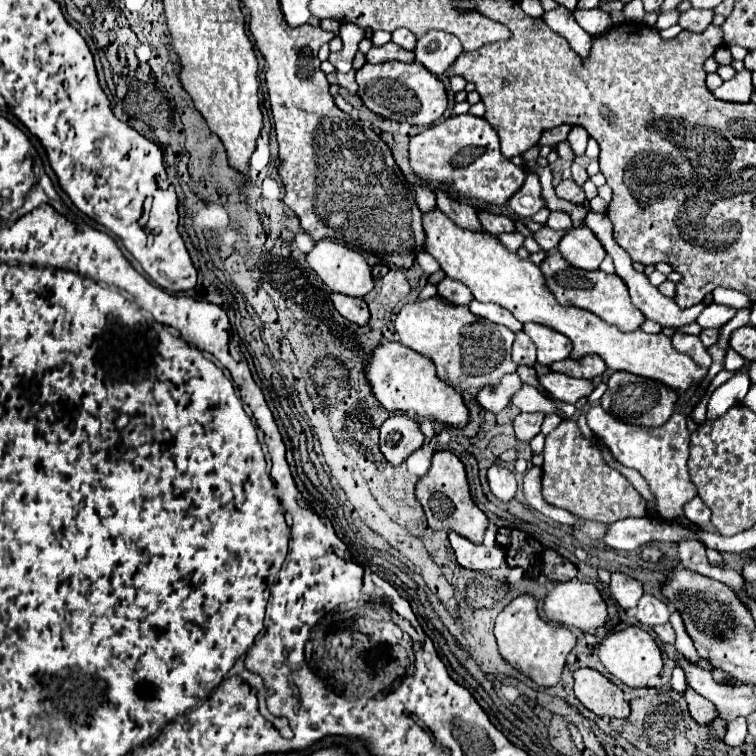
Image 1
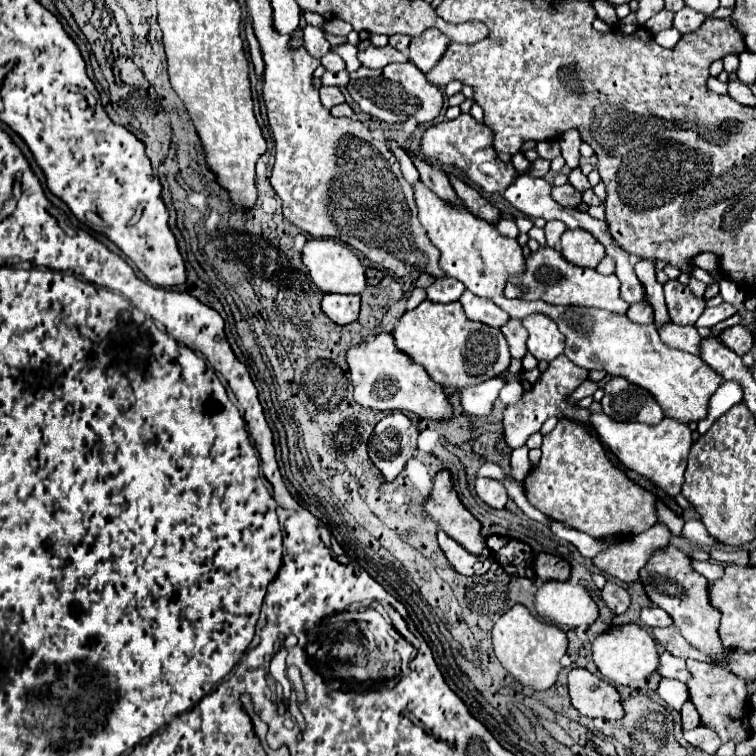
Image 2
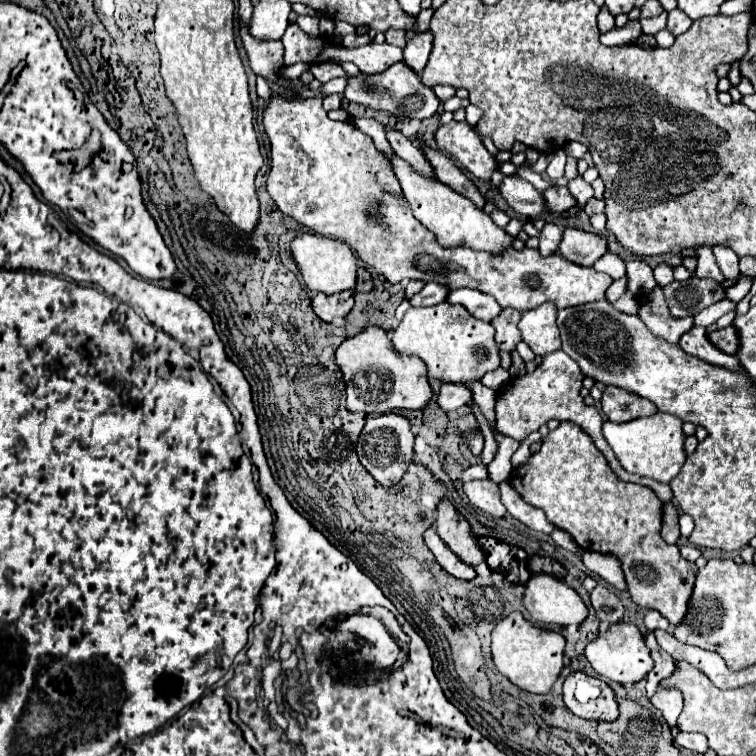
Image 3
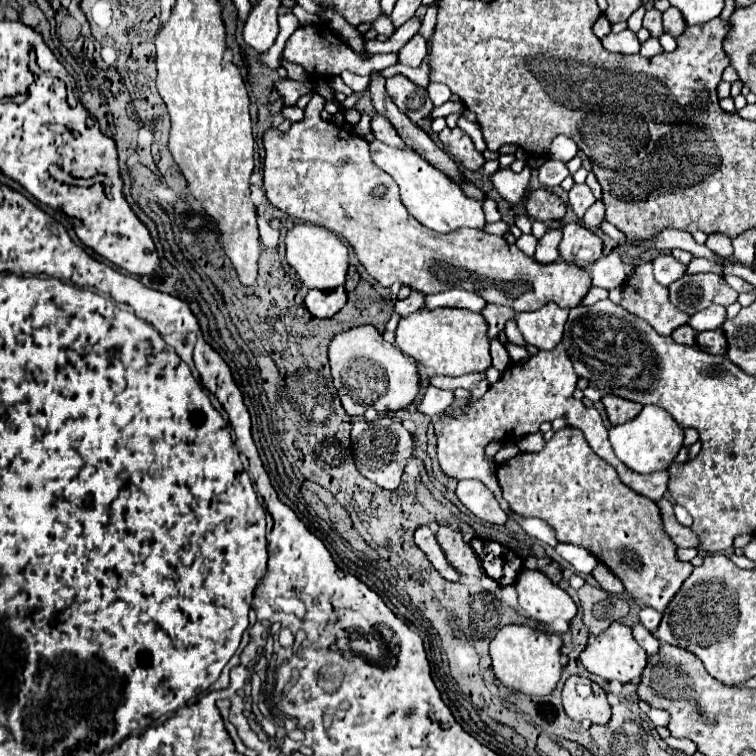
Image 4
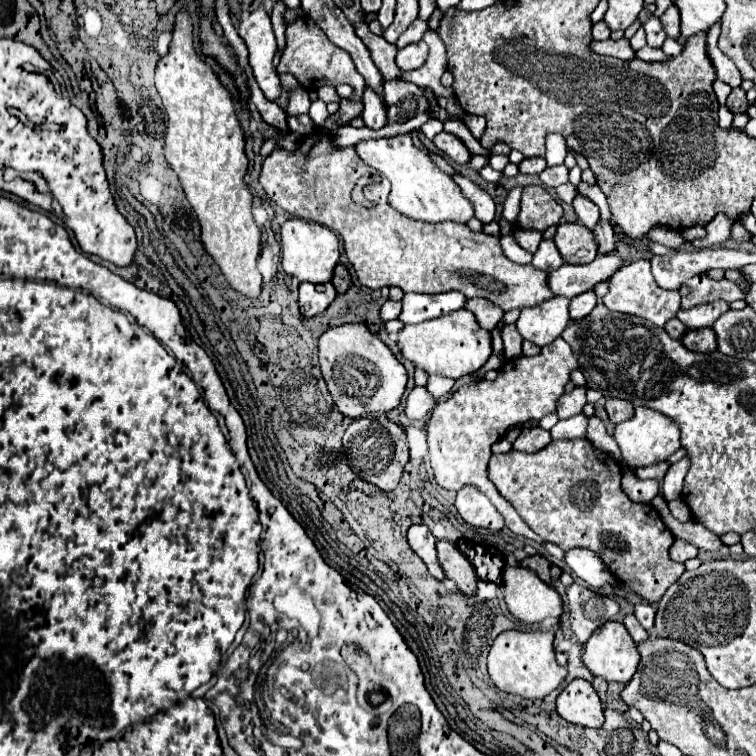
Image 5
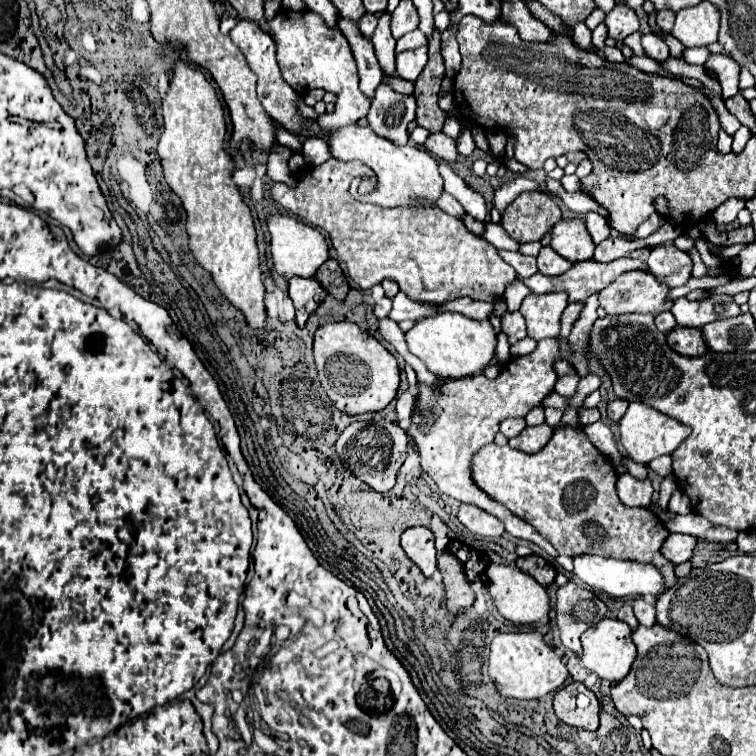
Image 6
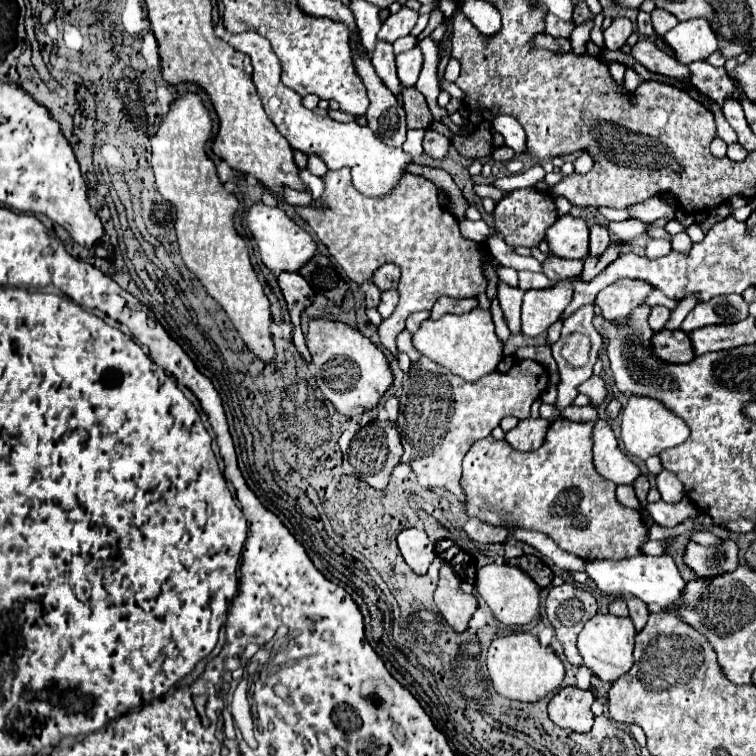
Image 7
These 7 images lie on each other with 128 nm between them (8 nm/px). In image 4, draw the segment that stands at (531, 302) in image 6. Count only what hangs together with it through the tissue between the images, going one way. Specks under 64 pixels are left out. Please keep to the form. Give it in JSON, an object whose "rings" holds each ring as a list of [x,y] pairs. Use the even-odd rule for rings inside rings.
{"rings":[[[548,302],[540,310],[520,312],[516,322],[528,344],[534,344],[538,350],[552,350],[562,338],[566,318],[568,308],[560,308],[556,302]]]}

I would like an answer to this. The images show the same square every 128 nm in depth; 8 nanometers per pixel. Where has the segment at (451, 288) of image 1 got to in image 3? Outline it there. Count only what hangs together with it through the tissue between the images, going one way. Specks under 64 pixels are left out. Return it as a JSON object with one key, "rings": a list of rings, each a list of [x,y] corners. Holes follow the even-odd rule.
{"rings":[[[424,284],[424,288],[410,298],[412,306],[434,306],[438,302],[444,302],[448,296],[448,288],[442,284]]]}

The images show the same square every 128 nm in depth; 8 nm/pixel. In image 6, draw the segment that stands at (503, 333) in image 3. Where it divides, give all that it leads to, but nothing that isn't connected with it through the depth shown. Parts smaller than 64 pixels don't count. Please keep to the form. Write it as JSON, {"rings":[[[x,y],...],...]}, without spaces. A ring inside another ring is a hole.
{"rings":[[[460,298],[460,300],[444,302],[440,306],[440,312],[458,312],[458,314],[464,314],[468,318],[488,320],[488,316],[492,312],[492,304],[484,304],[484,302],[472,300],[472,298]]]}

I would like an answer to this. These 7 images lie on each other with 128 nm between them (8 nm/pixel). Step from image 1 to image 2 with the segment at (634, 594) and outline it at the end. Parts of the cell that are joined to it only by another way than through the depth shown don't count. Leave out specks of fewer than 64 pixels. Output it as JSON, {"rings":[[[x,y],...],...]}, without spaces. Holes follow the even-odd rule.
{"rings":[[[606,582],[606,586],[602,588],[602,600],[616,616],[624,614],[628,610],[628,604],[630,604],[628,592],[616,582]]]}

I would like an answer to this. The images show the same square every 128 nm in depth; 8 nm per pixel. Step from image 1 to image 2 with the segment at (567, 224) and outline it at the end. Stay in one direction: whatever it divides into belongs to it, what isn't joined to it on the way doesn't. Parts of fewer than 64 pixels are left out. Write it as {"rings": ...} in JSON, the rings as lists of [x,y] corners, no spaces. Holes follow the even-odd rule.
{"rings":[[[560,220],[548,222],[548,224],[544,226],[544,232],[546,232],[546,244],[554,248],[554,246],[560,242],[560,236],[562,236],[564,230],[566,230],[566,226],[564,226]]]}

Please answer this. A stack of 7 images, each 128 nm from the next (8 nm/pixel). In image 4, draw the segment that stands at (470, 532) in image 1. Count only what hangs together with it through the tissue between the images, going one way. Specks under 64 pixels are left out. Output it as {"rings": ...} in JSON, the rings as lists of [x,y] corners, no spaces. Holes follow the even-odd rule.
{"rings":[[[440,526],[438,534],[438,544],[444,550],[446,560],[452,564],[452,568],[464,576],[482,576],[480,560],[474,554],[474,550],[462,540],[460,532],[454,532],[450,526]]]}

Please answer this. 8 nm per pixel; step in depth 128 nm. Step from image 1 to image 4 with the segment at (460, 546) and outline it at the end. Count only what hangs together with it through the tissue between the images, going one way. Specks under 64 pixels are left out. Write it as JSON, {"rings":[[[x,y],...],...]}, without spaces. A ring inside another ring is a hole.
{"rings":[[[420,526],[416,532],[414,532],[414,542],[416,546],[426,554],[426,558],[430,560],[430,564],[438,570],[438,574],[442,578],[446,578],[448,582],[456,582],[460,578],[460,574],[456,570],[452,570],[452,566],[448,564],[448,560],[444,558],[444,552],[440,548],[440,544],[436,542],[436,536],[434,532],[428,528],[428,526]]]}

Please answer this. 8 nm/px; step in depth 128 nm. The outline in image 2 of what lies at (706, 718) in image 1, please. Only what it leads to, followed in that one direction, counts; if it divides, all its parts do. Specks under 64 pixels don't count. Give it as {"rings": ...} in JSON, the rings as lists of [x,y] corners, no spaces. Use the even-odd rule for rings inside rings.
{"rings":[[[686,702],[682,706],[682,730],[692,730],[700,724],[700,716],[696,712],[696,708],[692,706],[692,702]]]}

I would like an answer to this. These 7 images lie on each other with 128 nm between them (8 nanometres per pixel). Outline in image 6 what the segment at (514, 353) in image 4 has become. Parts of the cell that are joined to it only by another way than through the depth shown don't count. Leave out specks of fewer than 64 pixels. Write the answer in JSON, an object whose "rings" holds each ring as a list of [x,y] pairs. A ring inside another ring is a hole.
{"rings":[[[516,310],[516,312],[504,312],[504,316],[500,318],[502,320],[502,330],[508,334],[508,340],[510,344],[526,338],[526,326],[524,326],[524,318],[522,314]]]}

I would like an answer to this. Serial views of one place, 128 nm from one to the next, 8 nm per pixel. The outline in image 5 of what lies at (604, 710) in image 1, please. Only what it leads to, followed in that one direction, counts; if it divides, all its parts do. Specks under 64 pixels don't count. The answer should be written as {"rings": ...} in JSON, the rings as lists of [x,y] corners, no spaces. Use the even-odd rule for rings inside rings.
{"rings":[[[572,680],[556,698],[556,710],[570,724],[590,728],[600,728],[604,724],[600,698],[586,680]]]}

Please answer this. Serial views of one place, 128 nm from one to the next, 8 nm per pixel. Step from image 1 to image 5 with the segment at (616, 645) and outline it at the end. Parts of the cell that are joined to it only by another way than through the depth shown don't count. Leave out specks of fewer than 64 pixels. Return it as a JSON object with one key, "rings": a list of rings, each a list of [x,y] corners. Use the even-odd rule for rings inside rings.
{"rings":[[[622,622],[602,624],[584,644],[584,666],[604,680],[626,684],[632,680],[640,656],[636,642],[628,636]]]}

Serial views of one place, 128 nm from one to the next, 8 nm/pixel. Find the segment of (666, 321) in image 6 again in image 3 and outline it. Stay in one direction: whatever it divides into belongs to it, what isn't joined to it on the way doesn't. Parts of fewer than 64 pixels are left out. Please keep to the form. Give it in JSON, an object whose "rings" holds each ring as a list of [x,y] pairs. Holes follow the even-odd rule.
{"rings":[[[692,326],[692,328],[680,338],[680,348],[682,348],[684,352],[692,354],[692,356],[698,356],[698,358],[714,364],[714,366],[724,366],[724,368],[730,368],[730,370],[736,368],[736,372],[746,374],[746,372],[740,368],[736,356],[728,356],[728,354],[720,352],[718,348],[714,348],[714,346],[710,344],[708,336],[706,336],[706,330],[700,328],[700,326]]]}

